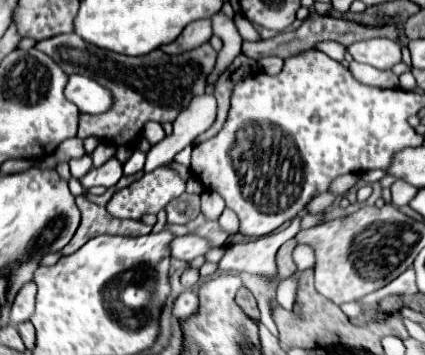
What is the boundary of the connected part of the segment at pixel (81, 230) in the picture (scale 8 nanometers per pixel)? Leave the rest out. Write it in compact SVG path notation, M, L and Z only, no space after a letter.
M84 195L76 197L76 205L82 213L80 227L76 229L72 241L62 249L62 255L70 255L76 249L80 249L86 241L98 235L148 235L152 227L144 225L142 221L132 221L132 219L116 219L112 217L104 207L98 207L90 203Z

